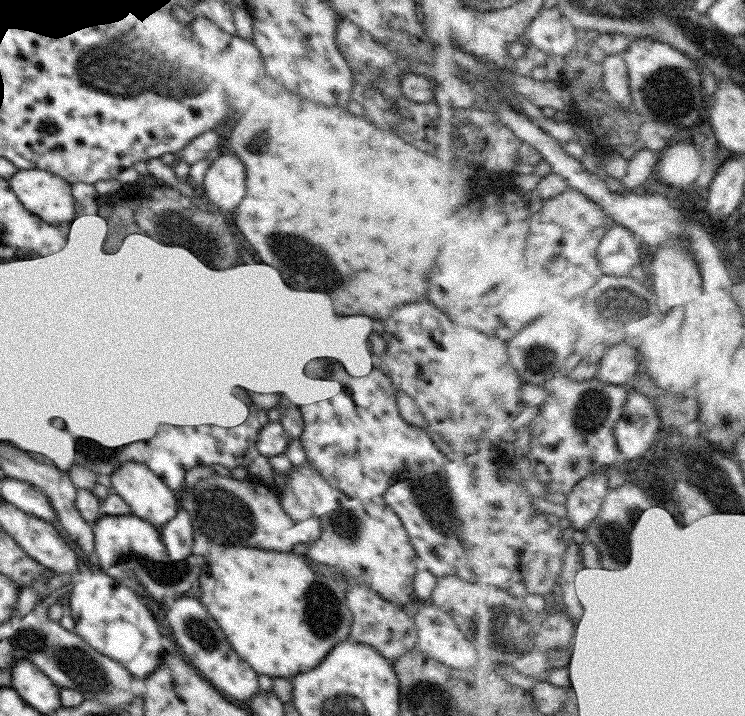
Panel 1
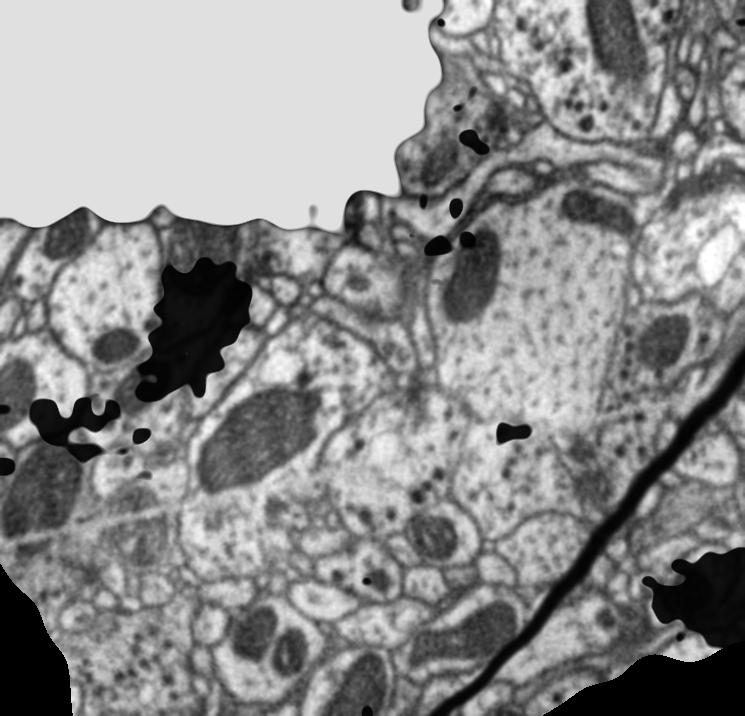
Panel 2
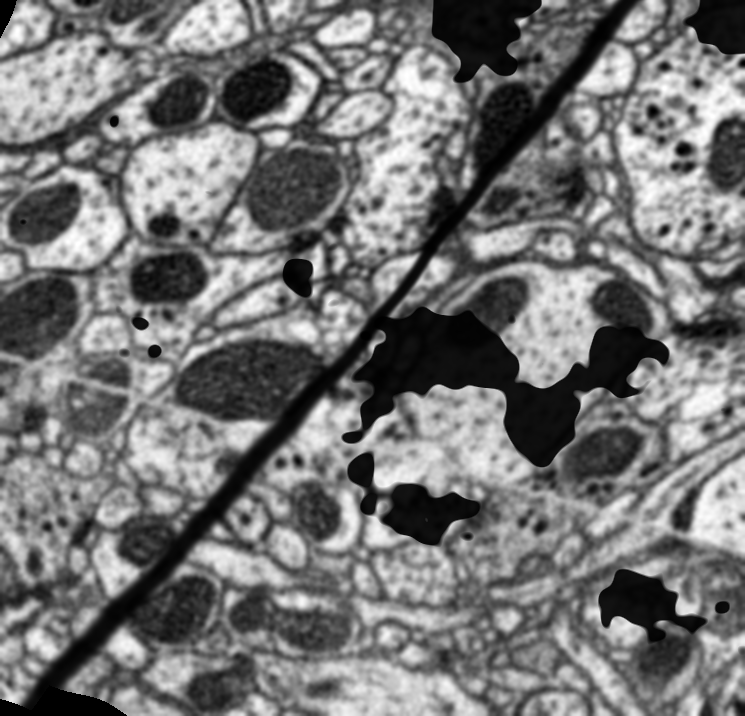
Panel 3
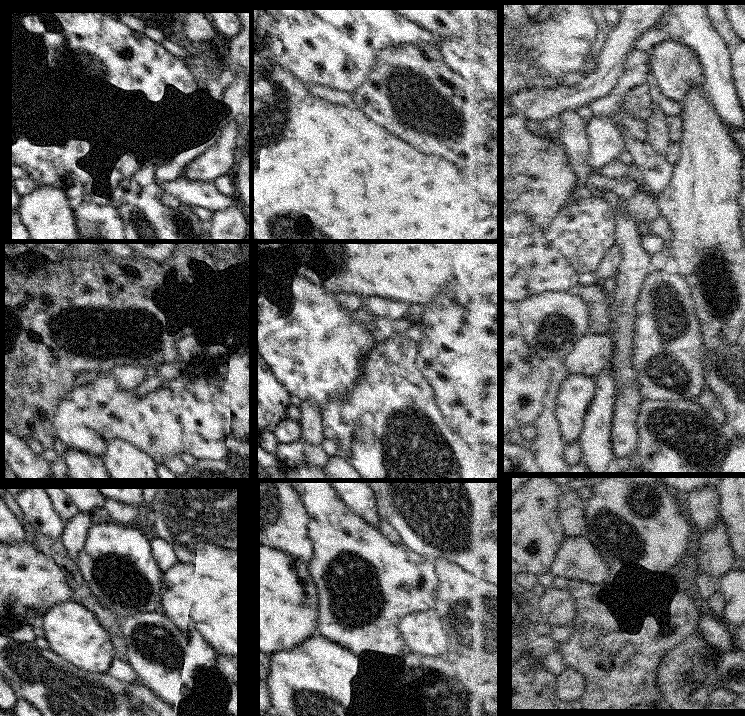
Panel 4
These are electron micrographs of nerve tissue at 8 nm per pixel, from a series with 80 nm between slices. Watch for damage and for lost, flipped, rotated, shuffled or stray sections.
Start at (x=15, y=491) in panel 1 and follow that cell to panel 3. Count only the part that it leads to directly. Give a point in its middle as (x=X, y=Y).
(x=355, y=27)

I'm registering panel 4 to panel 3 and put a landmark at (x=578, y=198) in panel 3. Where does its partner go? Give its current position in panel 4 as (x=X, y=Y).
(x=180, y=211)

